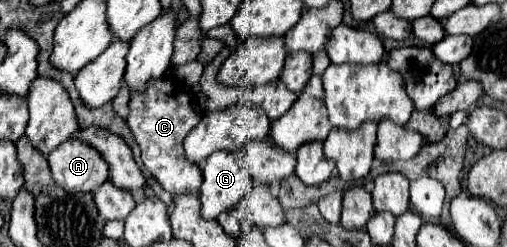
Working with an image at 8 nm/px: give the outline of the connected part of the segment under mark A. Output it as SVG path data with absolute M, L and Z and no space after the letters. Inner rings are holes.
M68 138L48 156L58 186L70 192L94 192L108 180L108 164L102 154L82 140Z

